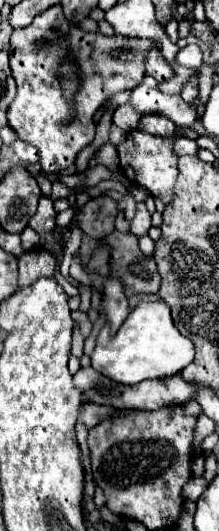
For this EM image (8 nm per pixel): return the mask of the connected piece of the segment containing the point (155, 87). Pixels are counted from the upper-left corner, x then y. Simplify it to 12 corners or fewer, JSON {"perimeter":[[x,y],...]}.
{"perimeter":[[153,77],[131,91],[129,103],[189,127],[197,113],[179,95],[165,95]]}

